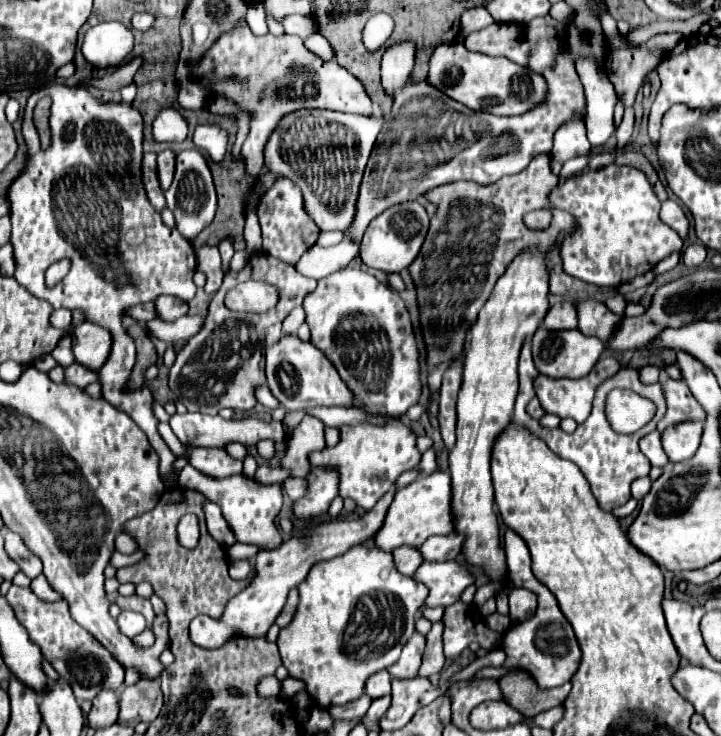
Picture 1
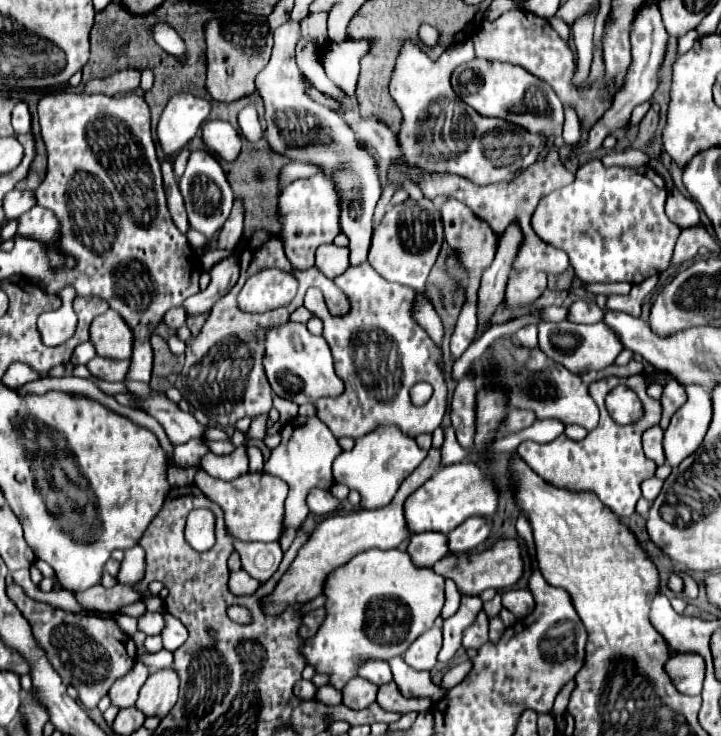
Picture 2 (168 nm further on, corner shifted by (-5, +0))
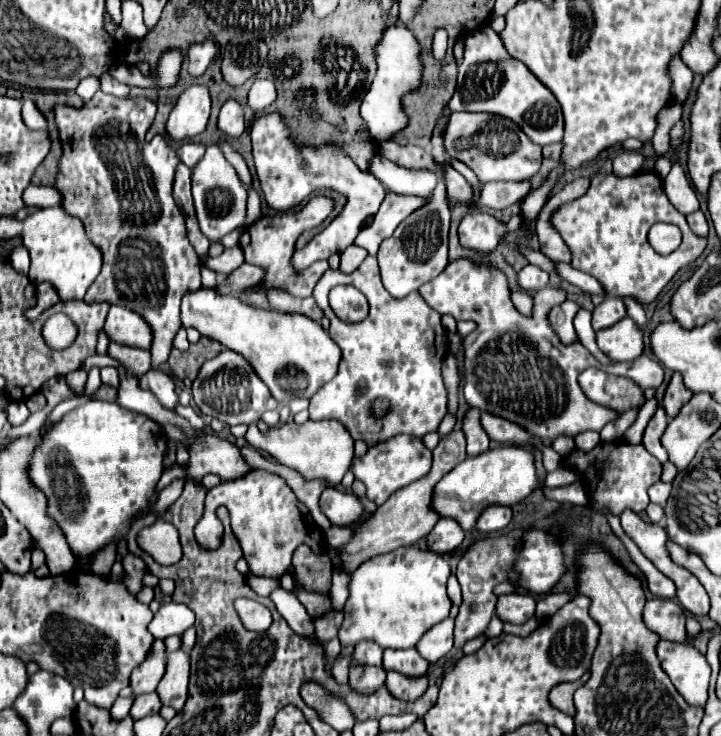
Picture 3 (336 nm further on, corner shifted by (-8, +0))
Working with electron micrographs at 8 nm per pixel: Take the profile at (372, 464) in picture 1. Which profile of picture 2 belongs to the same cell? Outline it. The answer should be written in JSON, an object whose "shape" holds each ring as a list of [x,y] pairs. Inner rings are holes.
{"shape":[[[377,427],[367,435],[355,439],[355,447],[351,451],[343,451],[333,461],[333,477],[335,483],[343,483],[361,495],[363,509],[379,509],[385,507],[393,495],[397,493],[401,481],[425,459],[427,451],[423,451],[413,437],[407,437],[399,427]]]}

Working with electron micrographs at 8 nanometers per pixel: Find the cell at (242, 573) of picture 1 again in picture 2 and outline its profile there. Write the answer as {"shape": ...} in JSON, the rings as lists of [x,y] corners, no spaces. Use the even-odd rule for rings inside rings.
{"shape":[[[239,569],[235,573],[231,573],[231,579],[229,579],[229,589],[237,595],[245,595],[245,593],[253,593],[255,589],[259,587],[259,581],[253,579],[247,571]]]}

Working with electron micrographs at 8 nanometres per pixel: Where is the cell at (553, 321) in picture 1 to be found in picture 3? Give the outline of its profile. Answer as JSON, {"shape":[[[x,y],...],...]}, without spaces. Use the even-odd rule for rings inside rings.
{"shape":[[[604,299],[604,303],[600,303],[594,309],[594,317],[592,317],[592,327],[594,331],[602,331],[606,327],[612,327],[614,323],[618,323],[620,319],[626,317],[626,305],[622,299]]]}

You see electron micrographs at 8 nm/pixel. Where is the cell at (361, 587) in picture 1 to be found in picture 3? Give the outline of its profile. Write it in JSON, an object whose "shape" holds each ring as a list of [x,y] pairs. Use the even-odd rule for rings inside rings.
{"shape":[[[400,547],[364,561],[350,581],[350,597],[344,605],[344,623],[338,631],[342,647],[356,645],[360,639],[372,639],[382,647],[408,649],[436,623],[450,613],[446,581],[450,577],[448,561],[420,547]]]}

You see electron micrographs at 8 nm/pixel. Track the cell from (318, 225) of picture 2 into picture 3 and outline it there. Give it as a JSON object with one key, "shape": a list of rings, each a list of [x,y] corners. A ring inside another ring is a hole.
{"shape":[[[280,113],[260,115],[250,127],[250,137],[252,137],[252,155],[260,179],[260,189],[266,203],[272,209],[285,212],[300,205],[320,189],[340,191],[342,195],[348,197],[344,211],[320,235],[316,235],[300,253],[294,255],[292,265],[296,269],[302,271],[304,267],[310,267],[318,259],[328,259],[334,253],[342,253],[348,245],[354,243],[356,235],[360,233],[360,227],[364,227],[364,221],[378,213],[386,195],[384,185],[374,175],[364,173],[342,151],[342,147],[336,145],[336,141],[324,141],[318,147],[312,147],[308,143],[296,143]]]}

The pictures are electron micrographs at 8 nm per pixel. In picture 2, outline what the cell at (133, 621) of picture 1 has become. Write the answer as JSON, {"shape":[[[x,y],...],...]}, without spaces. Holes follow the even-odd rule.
{"shape":[[[145,611],[137,621],[137,629],[143,631],[145,635],[159,635],[163,625],[165,625],[163,613],[151,613],[151,611]]]}

